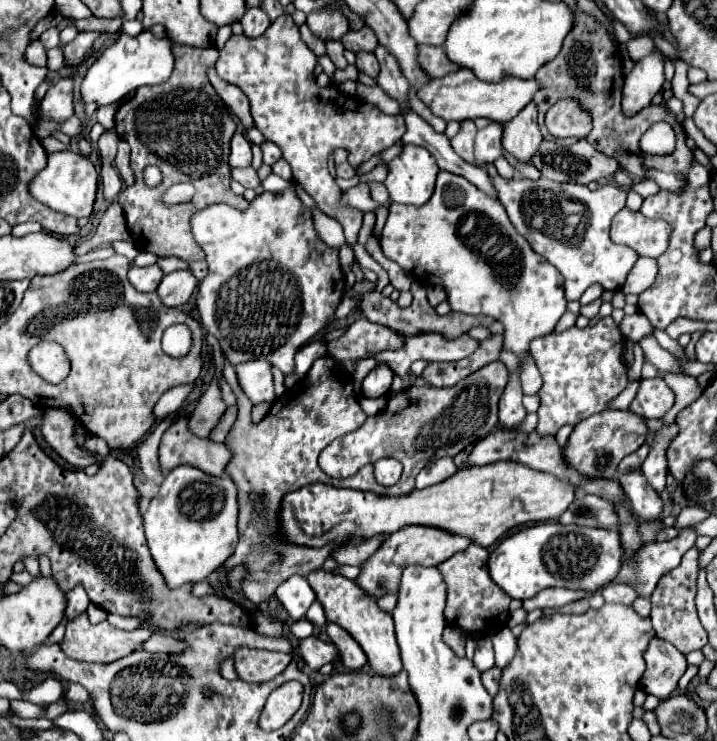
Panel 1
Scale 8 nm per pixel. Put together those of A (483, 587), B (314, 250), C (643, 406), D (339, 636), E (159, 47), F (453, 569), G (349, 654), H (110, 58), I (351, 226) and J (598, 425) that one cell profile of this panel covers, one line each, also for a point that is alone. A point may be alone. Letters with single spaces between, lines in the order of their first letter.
A F
B
C
D G
E H
I
J

